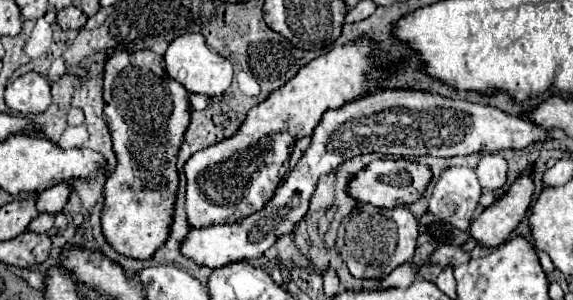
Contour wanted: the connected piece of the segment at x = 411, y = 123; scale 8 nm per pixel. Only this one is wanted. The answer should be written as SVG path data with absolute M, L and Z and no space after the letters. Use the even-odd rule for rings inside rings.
M378 90L376 94L366 94L358 100L346 102L336 110L328 110L322 116L320 124L314 128L308 150L262 210L234 224L218 224L200 230L192 228L182 244L182 254L194 260L198 266L208 268L220 268L230 262L260 258L268 248L276 244L280 236L290 234L294 226L306 218L318 178L360 154L378 152L398 158L430 154L446 158L466 156L482 150L498 152L504 148L524 148L530 142L540 142L546 138L548 136L540 126L524 118L510 116L494 106L474 104L468 100L452 100L426 90Z

